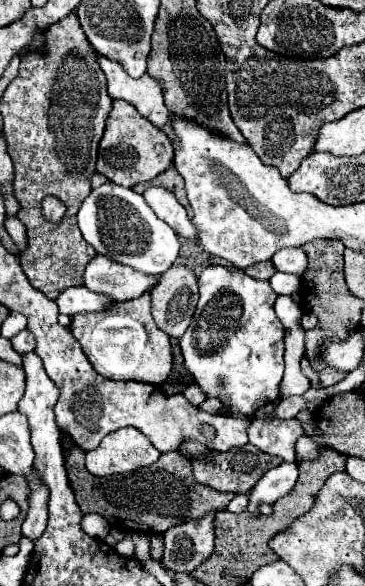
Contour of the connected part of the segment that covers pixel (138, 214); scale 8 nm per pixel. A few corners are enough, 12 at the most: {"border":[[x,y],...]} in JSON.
{"border":[[111,181],[77,219],[99,255],[163,275],[177,235],[143,195]]}

